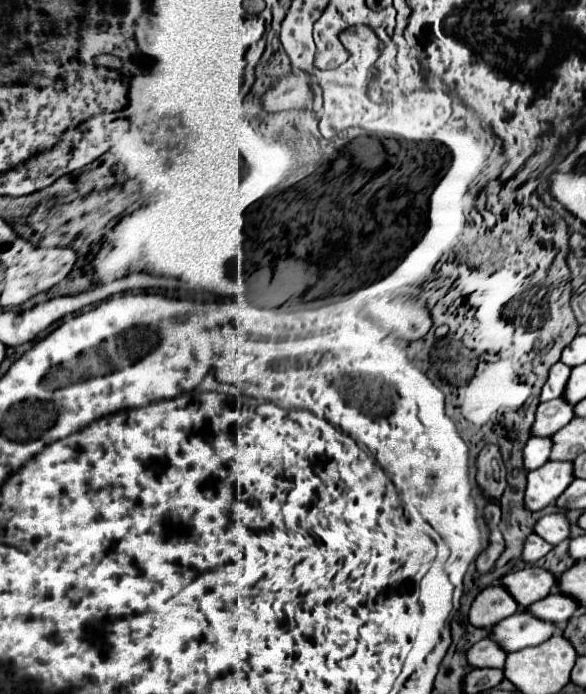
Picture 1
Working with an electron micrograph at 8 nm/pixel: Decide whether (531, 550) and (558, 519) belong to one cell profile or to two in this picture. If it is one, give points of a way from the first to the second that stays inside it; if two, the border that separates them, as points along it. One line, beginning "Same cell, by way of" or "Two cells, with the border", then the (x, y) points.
Two cells, with the border (533, 532), (536, 535), (538, 535), (538, 537), (540, 537), (542, 541), (546, 541), (546, 543), (549, 543), (553, 546)

